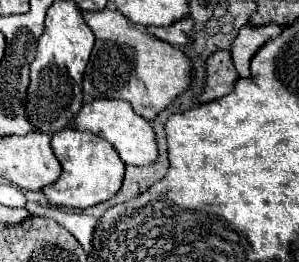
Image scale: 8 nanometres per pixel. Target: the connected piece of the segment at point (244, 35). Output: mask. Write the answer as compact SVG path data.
M246 24L246 26L242 26L238 36L232 42L232 48L230 48L236 72L240 76L250 76L250 60L252 60L252 56L258 52L258 48L262 44L276 38L280 32L282 32L282 28L278 28L276 24L264 24L264 26Z

